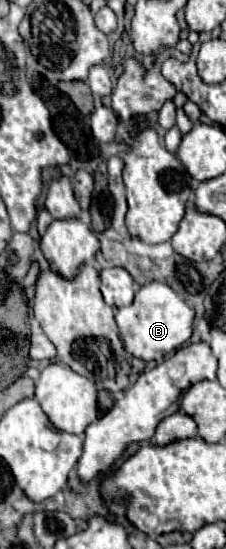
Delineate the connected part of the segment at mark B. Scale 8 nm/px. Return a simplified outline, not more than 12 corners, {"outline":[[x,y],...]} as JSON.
{"outline":[[149,282],[115,314],[125,350],[145,362],[191,338],[193,308]]}

